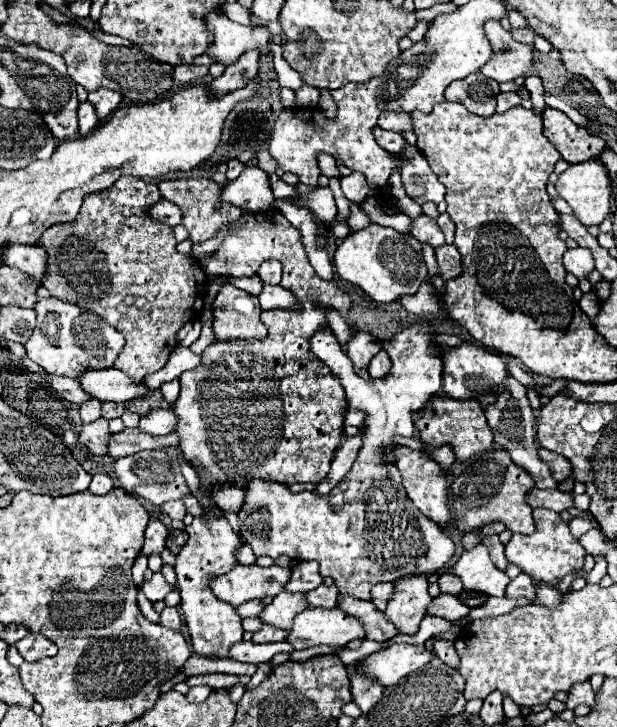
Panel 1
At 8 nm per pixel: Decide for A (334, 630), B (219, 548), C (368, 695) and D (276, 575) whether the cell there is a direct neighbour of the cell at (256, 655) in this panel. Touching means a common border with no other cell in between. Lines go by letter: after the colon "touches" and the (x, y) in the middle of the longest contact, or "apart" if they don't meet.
A: touches (291, 644)
B: touches (233, 646)
C: apart
D: apart

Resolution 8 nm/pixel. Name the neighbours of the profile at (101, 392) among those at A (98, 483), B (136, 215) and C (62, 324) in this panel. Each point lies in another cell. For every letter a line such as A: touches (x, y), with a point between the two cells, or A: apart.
A: apart
B: touches (127, 374)
C: touches (94, 370)

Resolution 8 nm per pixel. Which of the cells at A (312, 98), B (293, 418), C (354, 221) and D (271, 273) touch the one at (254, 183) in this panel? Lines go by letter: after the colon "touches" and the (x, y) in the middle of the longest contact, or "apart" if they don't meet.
A: apart
B: touches (258, 212)
C: apart
D: apart

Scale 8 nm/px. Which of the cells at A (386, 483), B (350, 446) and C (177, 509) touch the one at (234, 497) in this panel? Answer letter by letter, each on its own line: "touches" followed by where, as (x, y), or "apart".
A: touches (242, 500)
B: apart
C: apart

